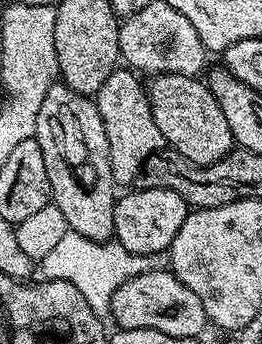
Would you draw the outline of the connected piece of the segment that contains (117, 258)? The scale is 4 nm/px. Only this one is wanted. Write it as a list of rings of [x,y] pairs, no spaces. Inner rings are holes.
[[[68,232],[62,235],[62,239],[47,255],[38,263],[38,269],[44,272],[43,276],[50,281],[65,281],[74,283],[78,291],[94,307],[94,311],[101,315],[108,315],[112,312],[112,300],[114,291],[126,283],[126,279],[134,279],[134,275],[142,275],[151,269],[159,269],[162,265],[161,254],[155,253],[147,257],[146,255],[134,255],[126,251],[119,241],[95,241],[86,239],[77,233]]]

